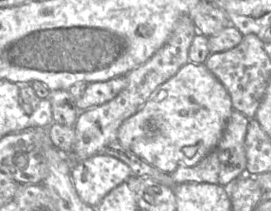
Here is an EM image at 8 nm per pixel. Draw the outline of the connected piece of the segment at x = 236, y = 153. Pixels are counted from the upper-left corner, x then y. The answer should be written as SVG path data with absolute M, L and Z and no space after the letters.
M233 110L217 146L198 164L192 167L178 167L170 174L174 182L176 184L186 182L210 183L228 188L236 179L246 174L247 158L245 138L249 120L250 119L241 112Z

